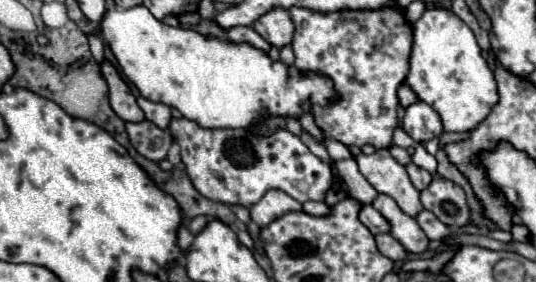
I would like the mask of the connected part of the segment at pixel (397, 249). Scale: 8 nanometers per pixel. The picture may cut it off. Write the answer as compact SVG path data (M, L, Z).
M377 234L375 236L375 242L377 242L377 248L383 256L391 258L391 260L403 260L407 256L405 248L391 236L391 234Z

